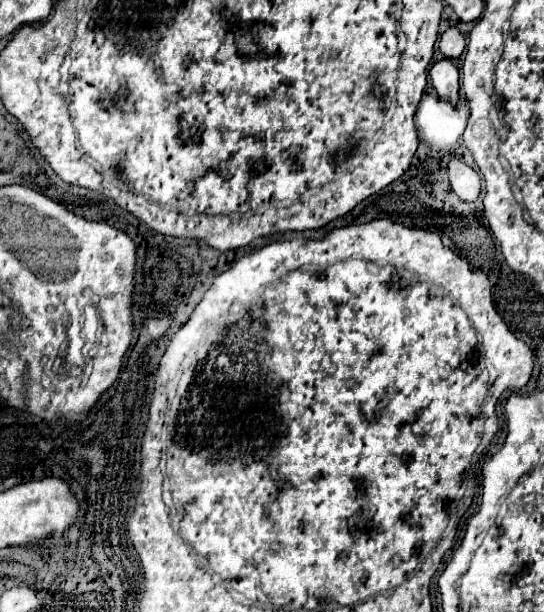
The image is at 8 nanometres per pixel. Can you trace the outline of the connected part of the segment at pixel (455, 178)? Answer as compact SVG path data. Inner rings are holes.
M452 155L448 161L448 177L454 193L466 201L472 203L480 193L480 175L468 167L458 155Z

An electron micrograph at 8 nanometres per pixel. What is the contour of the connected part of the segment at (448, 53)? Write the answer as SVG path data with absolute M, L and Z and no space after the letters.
M450 27L442 33L440 37L440 51L444 57L450 57L450 59L458 59L462 55L466 47L466 41L462 37L462 33L458 31L458 27Z

